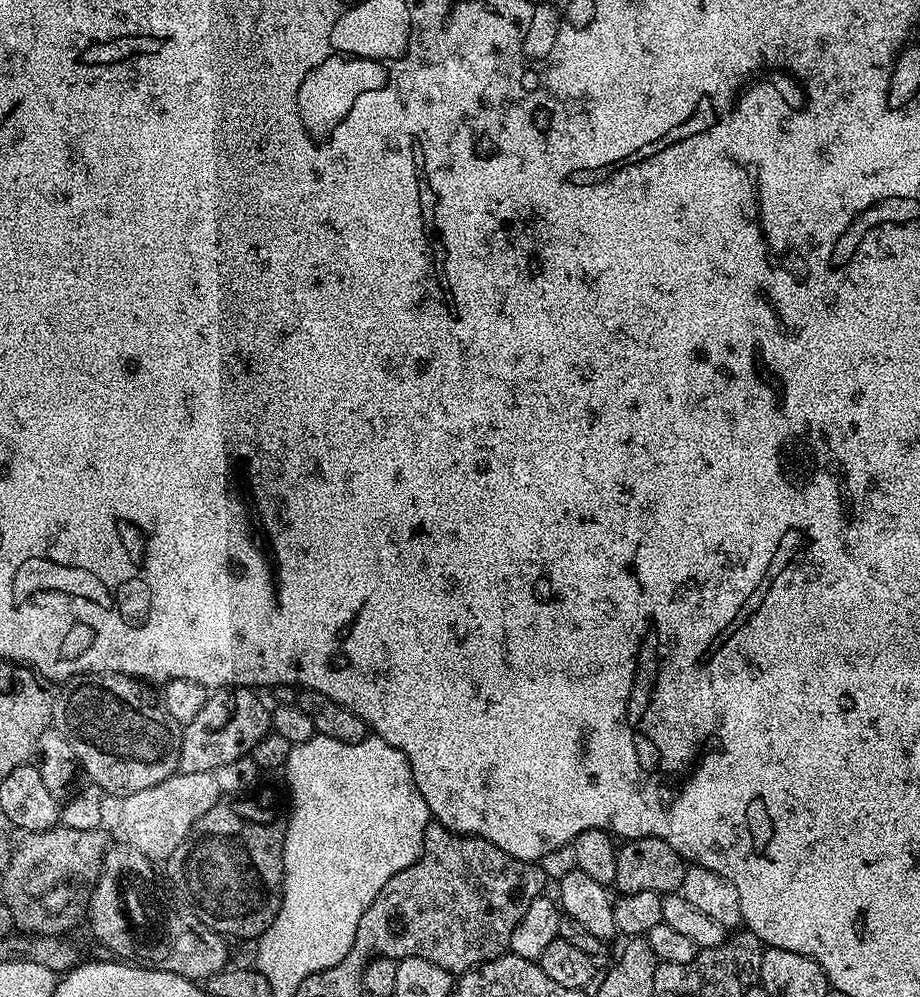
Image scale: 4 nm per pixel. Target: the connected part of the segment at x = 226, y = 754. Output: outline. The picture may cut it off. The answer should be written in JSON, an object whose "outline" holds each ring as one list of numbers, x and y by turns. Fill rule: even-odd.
{"outline":[[221,688,213,691,194,722,183,725,179,771,186,774,213,773,218,766,227,766,237,758,251,756,254,746,266,738,272,727,269,705,264,705,256,696,259,695,250,688]]}

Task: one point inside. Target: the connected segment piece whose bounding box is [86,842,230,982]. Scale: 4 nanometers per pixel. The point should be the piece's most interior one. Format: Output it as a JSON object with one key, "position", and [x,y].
{"position":[141,920]}

